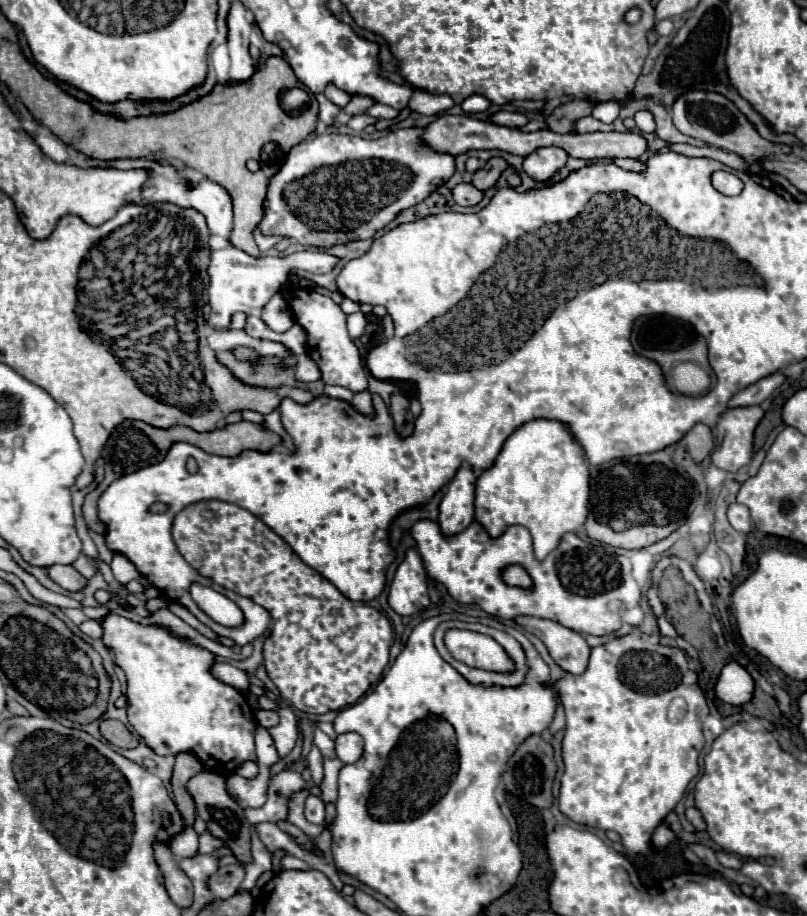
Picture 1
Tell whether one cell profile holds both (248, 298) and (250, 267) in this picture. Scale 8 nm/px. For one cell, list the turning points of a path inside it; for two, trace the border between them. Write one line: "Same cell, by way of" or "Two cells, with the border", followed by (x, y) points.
Same cell, by way of (246, 283)

